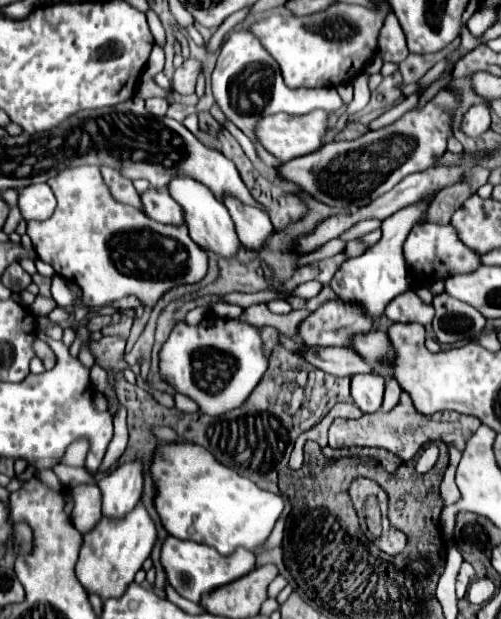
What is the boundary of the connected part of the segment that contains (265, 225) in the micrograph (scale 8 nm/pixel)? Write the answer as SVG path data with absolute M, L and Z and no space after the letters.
M226 194L222 202L228 208L228 212L234 220L238 238L244 246L258 250L268 240L268 236L274 232L274 226L262 208L248 206L230 194Z

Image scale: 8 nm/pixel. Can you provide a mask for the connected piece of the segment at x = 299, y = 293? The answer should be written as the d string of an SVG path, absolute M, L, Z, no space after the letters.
M313 280L299 285L296 290L292 292L292 296L308 299L316 296L319 292L320 284L318 284L318 281Z

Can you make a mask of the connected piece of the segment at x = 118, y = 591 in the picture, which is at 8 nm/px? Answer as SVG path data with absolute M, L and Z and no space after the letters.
M138 504L124 520L102 518L92 532L84 534L84 544L80 548L80 558L74 566L74 574L88 594L98 594L102 600L118 598L126 592L134 580L134 574L150 556L154 542L156 526L142 504Z

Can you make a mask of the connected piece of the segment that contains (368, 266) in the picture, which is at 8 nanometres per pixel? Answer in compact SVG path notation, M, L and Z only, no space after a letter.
M418 200L416 204L410 204L410 206L394 212L394 216L388 216L386 220L382 220L382 238L374 246L370 246L362 256L346 260L340 266L340 270L336 272L336 276L332 280L332 288L338 294L338 298L362 304L362 308L366 308L366 312L376 320L384 314L384 308L388 306L388 302L394 296L398 296L410 288L412 276L406 266L402 246L404 246L404 240L406 240L408 232L412 230L412 226L422 220L424 212L428 212L430 202L432 200Z

